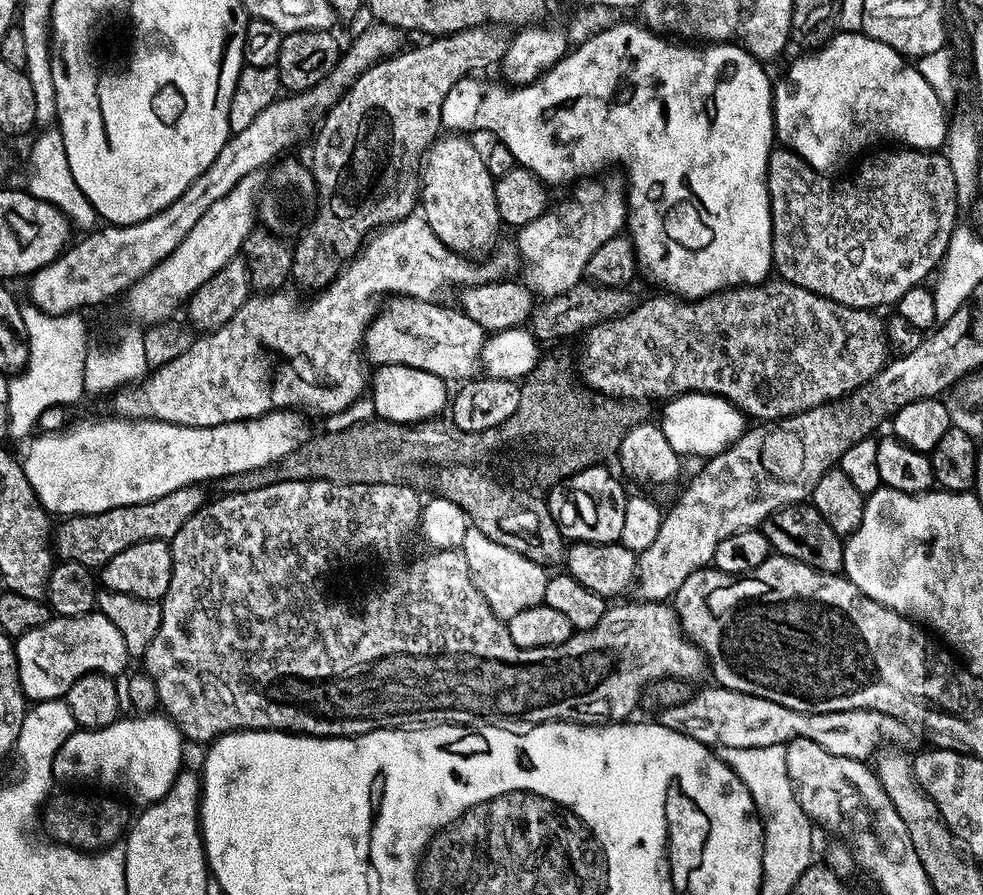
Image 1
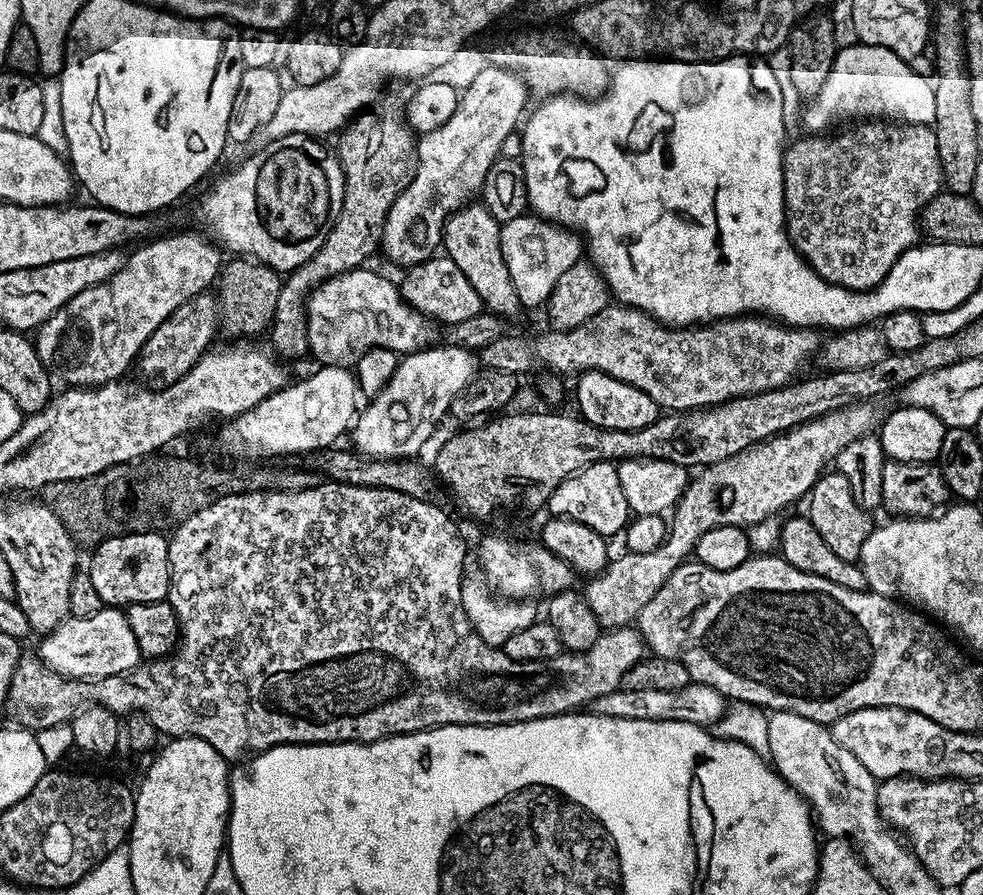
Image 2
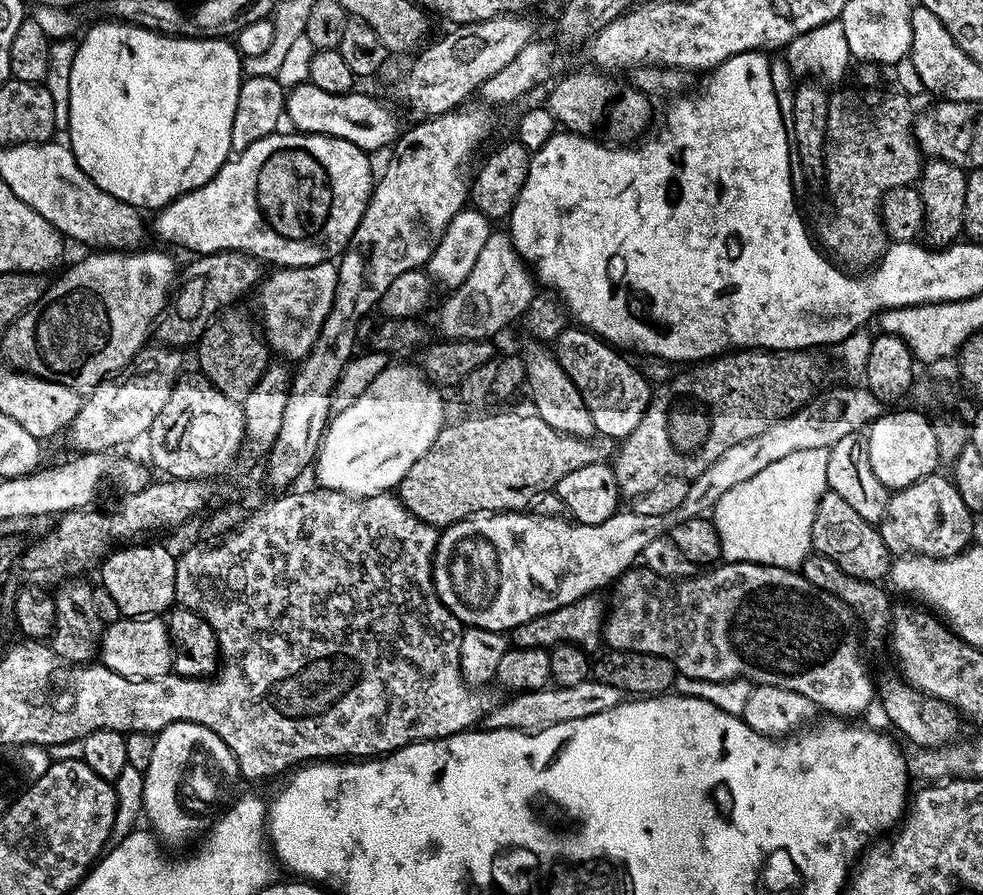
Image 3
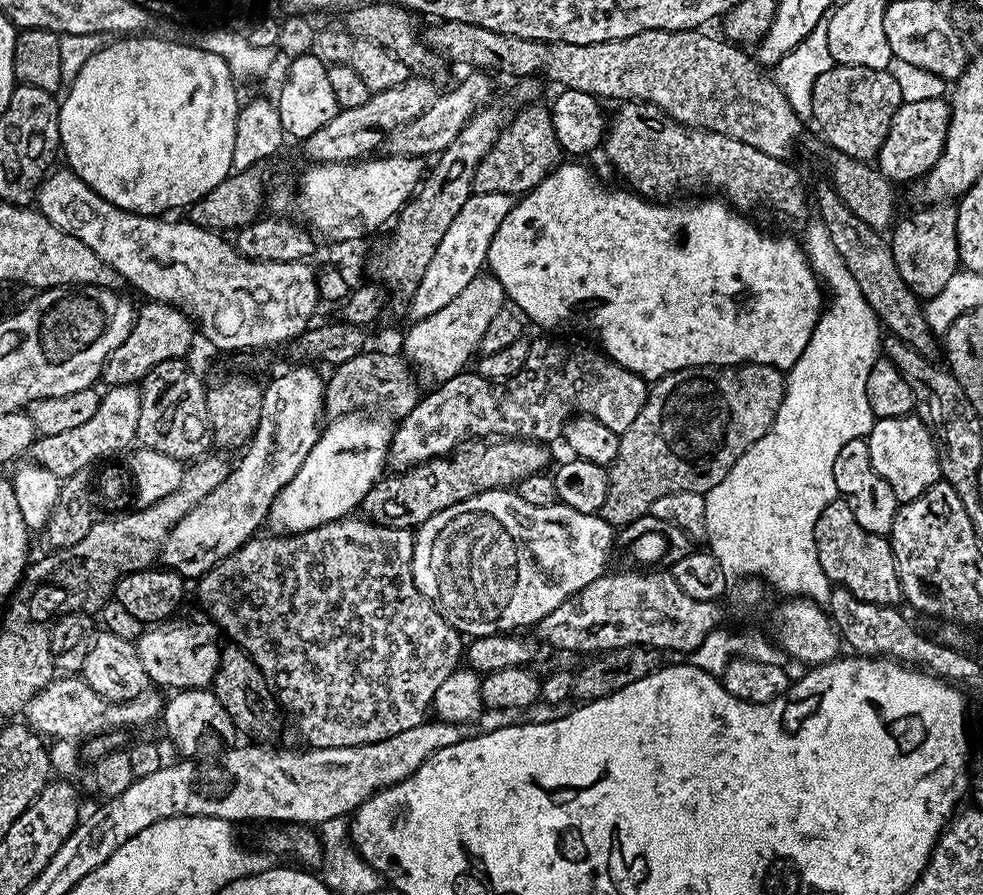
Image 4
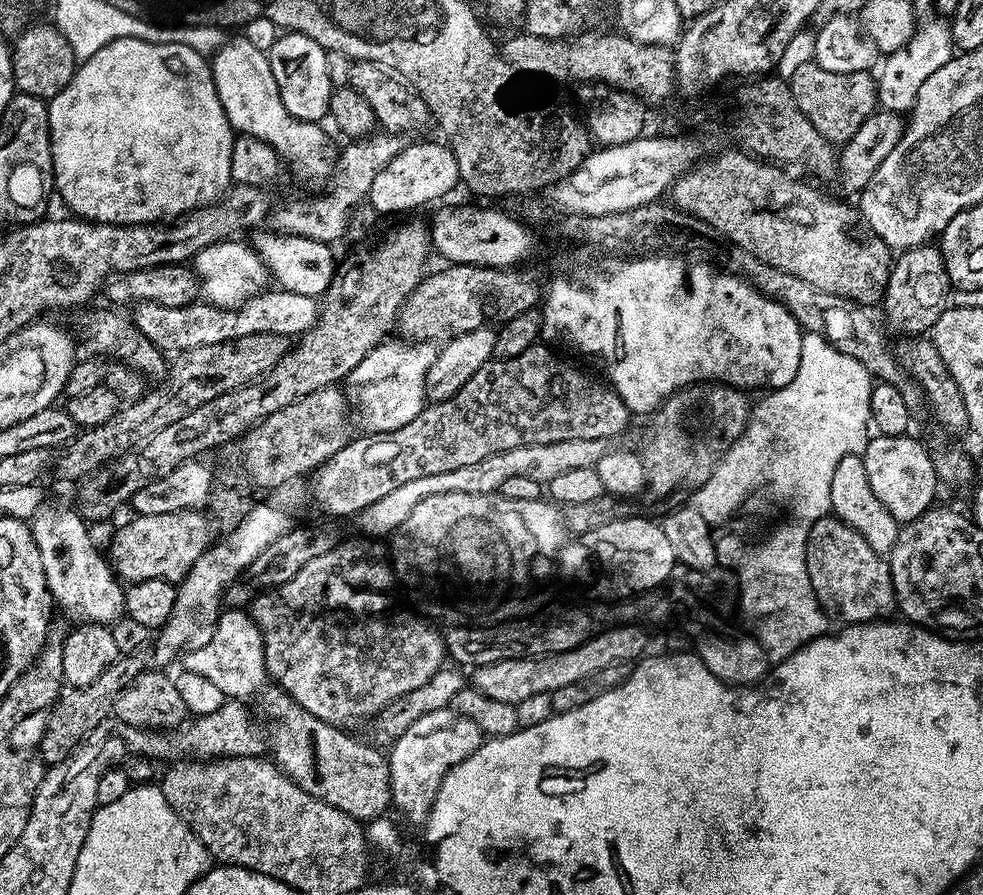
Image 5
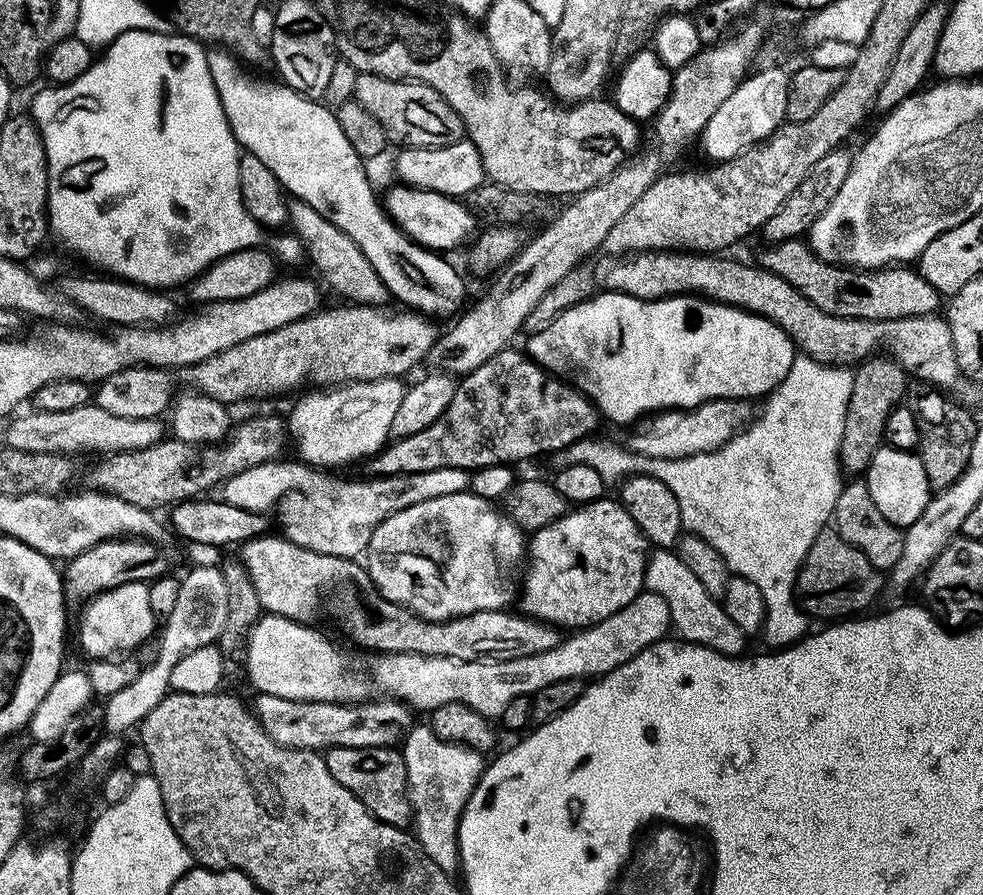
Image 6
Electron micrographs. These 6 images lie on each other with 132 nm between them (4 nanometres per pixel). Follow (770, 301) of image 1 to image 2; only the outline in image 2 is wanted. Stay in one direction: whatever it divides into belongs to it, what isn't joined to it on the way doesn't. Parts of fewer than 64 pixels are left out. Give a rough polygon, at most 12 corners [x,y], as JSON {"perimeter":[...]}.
{"perimeter":[[609,303],[501,334],[487,371],[601,372],[661,410],[797,379],[822,336],[756,314],[669,326]]}

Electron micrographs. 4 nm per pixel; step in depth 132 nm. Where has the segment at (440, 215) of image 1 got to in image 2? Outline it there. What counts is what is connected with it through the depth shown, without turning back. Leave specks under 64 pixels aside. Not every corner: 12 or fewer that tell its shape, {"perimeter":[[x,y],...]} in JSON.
{"perimeter":[[469,202],[445,222],[442,248],[495,316],[522,312],[500,221]]}

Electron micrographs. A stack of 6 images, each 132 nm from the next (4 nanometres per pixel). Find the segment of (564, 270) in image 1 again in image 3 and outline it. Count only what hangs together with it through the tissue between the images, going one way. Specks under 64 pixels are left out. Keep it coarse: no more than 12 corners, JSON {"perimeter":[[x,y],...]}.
{"perimeter":[[493,231],[440,308],[441,337],[486,340],[528,311],[534,276]]}

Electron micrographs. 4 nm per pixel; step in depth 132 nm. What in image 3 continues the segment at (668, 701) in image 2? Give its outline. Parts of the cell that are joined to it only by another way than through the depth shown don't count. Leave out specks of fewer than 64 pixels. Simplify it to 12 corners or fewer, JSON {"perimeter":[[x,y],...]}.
{"perimeter":[[606,682],[549,686],[507,697],[488,730],[537,732],[612,710],[625,693]]}

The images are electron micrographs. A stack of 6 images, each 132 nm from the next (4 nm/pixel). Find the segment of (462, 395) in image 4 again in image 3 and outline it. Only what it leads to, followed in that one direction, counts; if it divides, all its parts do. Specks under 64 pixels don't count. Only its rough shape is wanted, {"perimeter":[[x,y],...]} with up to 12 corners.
{"perimeter":[[579,326],[554,355],[599,435],[642,422],[653,389],[627,355]]}

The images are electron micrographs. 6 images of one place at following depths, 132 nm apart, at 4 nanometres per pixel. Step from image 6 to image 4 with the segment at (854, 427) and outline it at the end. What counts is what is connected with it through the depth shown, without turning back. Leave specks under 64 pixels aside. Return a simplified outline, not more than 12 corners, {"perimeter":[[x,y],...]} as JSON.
{"perimeter":[[929,203],[891,229],[902,282],[937,296],[961,267],[956,208]]}

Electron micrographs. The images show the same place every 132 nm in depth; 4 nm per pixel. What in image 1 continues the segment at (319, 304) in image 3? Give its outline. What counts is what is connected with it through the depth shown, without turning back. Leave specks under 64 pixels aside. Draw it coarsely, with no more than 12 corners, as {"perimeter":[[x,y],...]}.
{"perimeter":[[389,299],[364,335],[373,365],[467,382],[486,333],[459,307]]}

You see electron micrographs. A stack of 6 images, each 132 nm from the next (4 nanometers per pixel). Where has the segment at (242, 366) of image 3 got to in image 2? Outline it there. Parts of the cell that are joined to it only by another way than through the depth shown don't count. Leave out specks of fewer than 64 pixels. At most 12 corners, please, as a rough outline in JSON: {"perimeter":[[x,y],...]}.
{"perimeter":[[232,258],[218,277],[219,327],[256,338],[272,327],[281,273]]}

